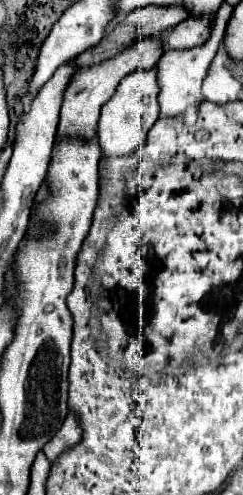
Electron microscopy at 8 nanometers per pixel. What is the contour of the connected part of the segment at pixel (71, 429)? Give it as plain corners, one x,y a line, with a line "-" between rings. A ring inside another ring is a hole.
68,413
64,425
60,427
60,431
50,439
50,443
44,445
44,453
48,457
50,463
56,463
56,457
60,457
60,453
76,447
82,441
82,425
80,425
80,417
76,417
76,413

